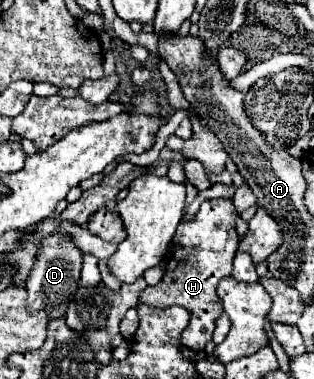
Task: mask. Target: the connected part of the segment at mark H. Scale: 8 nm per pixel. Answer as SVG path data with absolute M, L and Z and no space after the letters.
M211 199L203 201L201 209L193 219L183 219L175 231L173 253L167 259L165 273L155 287L147 287L139 295L139 303L151 309L163 309L181 305L191 313L189 325L181 335L181 343L195 353L205 353L205 345L211 341L215 331L215 321L223 313L223 301L217 295L217 285L231 277L233 257L237 253L239 235L235 231L237 211L231 199Z

